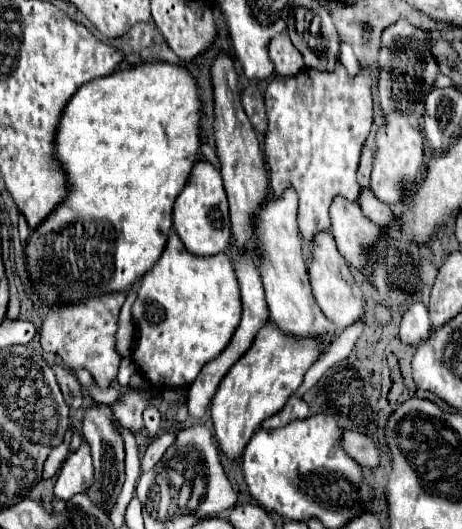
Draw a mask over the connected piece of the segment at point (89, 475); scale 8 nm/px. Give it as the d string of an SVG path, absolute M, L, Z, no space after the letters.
M83 441L77 453L73 453L61 467L59 477L55 481L55 497L61 501L69 501L73 495L87 493L93 485L93 465L89 445Z

